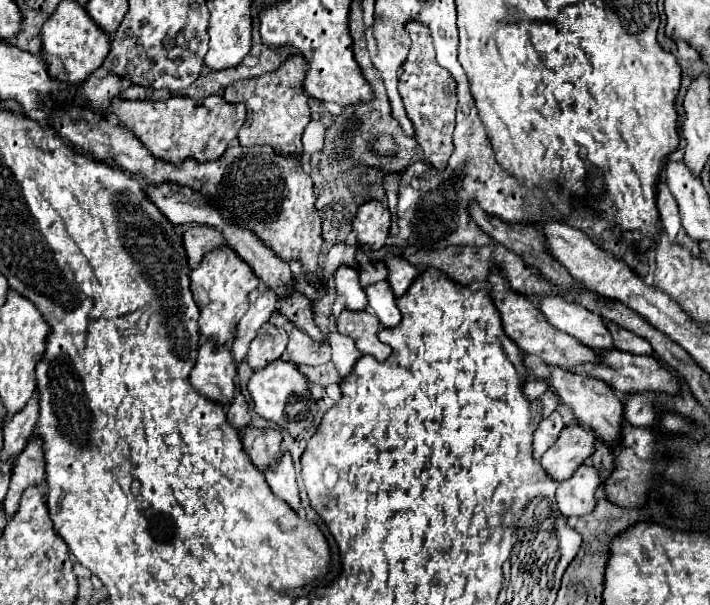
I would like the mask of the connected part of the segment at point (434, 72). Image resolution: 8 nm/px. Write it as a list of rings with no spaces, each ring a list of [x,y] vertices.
[[[408,22],[406,30],[412,38],[412,46],[408,52],[406,62],[402,64],[400,76],[398,76],[398,92],[404,100],[404,108],[408,118],[414,124],[416,140],[424,150],[426,162],[432,164],[436,170],[442,172],[446,168],[448,158],[454,150],[452,146],[452,132],[454,132],[454,116],[456,116],[456,80],[446,72],[438,62],[434,54],[432,36],[426,24]]]

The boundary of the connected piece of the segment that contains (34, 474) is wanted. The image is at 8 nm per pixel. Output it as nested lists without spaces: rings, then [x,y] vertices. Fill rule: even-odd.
[[[32,436],[32,440],[26,444],[24,452],[16,458],[14,468],[12,468],[12,478],[10,478],[10,488],[4,500],[4,510],[8,516],[12,516],[18,506],[20,506],[20,498],[24,494],[24,490],[28,486],[40,484],[42,476],[44,476],[44,450],[42,450],[42,440],[40,436]]]

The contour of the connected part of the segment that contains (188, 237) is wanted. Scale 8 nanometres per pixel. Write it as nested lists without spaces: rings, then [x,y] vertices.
[[[190,226],[188,230],[182,232],[182,244],[186,248],[186,258],[188,258],[188,264],[190,268],[194,270],[202,256],[206,252],[210,252],[212,248],[218,248],[218,246],[224,246],[224,238],[222,234],[218,234],[218,230],[214,228],[206,228],[206,226]]]

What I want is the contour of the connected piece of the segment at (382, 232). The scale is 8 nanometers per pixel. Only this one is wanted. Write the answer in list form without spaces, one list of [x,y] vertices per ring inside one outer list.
[[[378,200],[364,202],[352,222],[352,230],[358,236],[358,244],[370,250],[380,250],[388,238],[390,210]]]

